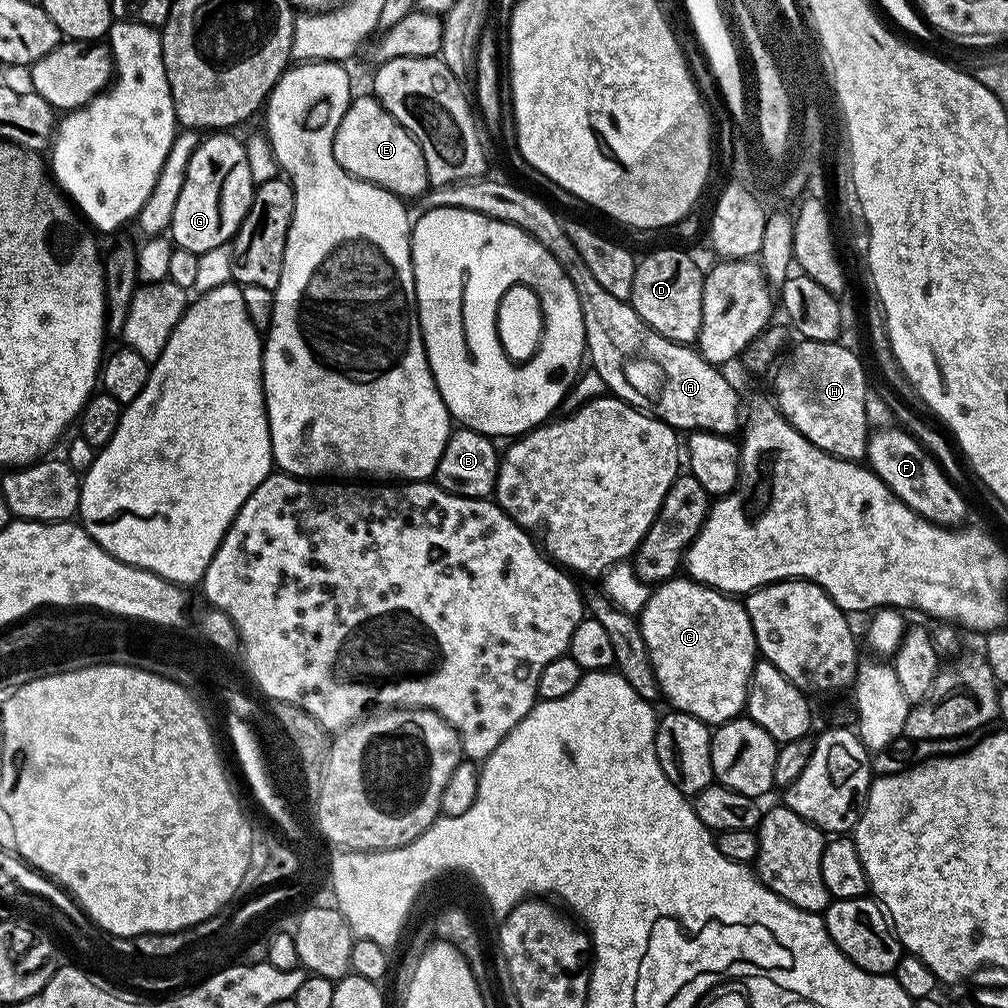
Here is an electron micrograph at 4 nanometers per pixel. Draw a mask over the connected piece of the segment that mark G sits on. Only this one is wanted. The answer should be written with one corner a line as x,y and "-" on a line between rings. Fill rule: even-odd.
220,130
208,134
200,141
190,158
190,166
186,166
186,178
182,182
182,190
178,194
176,204
172,208
172,227
170,239
178,248
185,248
197,254
206,250
214,250
214,246
228,244
240,223
246,218
248,208
252,205
254,179
252,180
252,164
248,161
248,152
238,137

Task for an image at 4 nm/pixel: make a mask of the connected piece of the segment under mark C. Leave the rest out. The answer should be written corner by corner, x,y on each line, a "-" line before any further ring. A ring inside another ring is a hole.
673,578
665,580
664,583
655,585
652,588
652,596
646,602
646,606
638,614
640,629
642,630
642,638
646,638
646,650
650,650
650,662
654,666
654,674
658,678
658,686
660,687
661,697
666,701
669,700
671,707
678,712
685,712
694,718
698,718
703,724
709,726
719,726
727,722
727,720
735,720
745,711
748,703
748,683
752,677
752,671
758,659
758,649
756,639
754,638
754,630
752,623
748,617
743,603
735,595
727,592
720,592
717,588
711,588
705,584
698,583
697,580
691,578

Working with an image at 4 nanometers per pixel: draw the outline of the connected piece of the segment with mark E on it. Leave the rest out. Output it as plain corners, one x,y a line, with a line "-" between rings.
357,95
334,134
334,158
342,170
359,180
377,184
401,198
419,198
428,191
428,171
414,137
380,105
375,95

